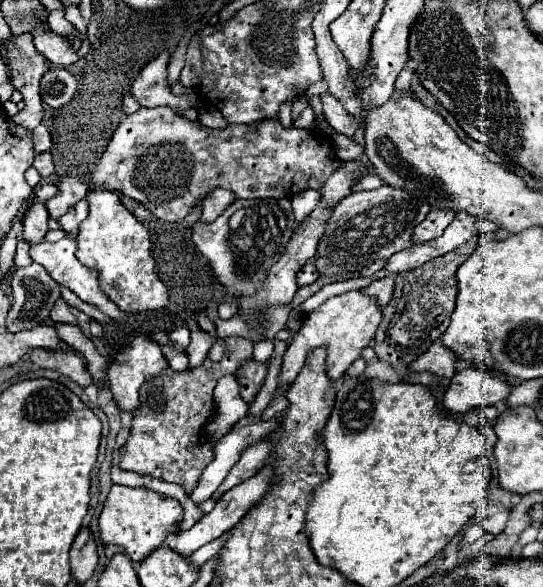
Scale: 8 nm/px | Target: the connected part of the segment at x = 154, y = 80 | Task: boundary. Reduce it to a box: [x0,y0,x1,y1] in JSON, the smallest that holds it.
[131,51,191,111]

